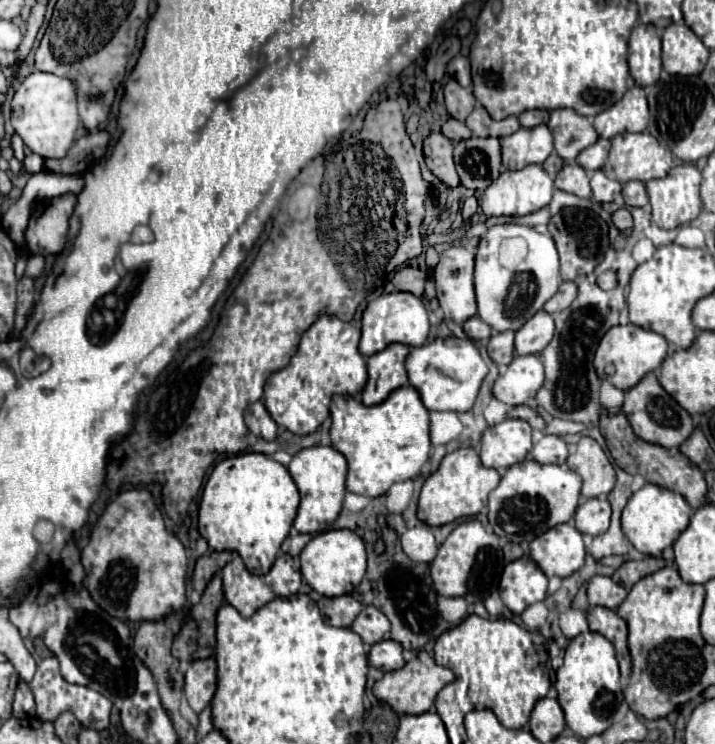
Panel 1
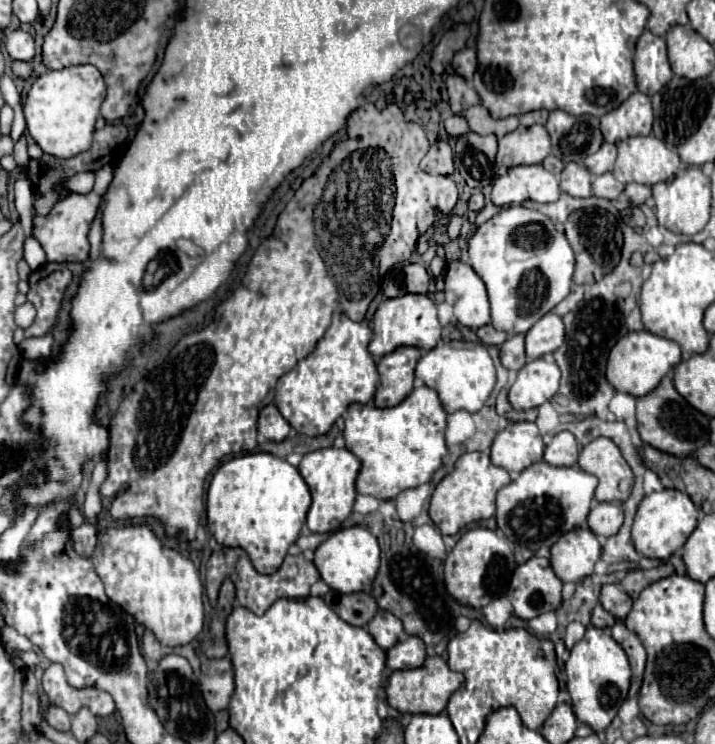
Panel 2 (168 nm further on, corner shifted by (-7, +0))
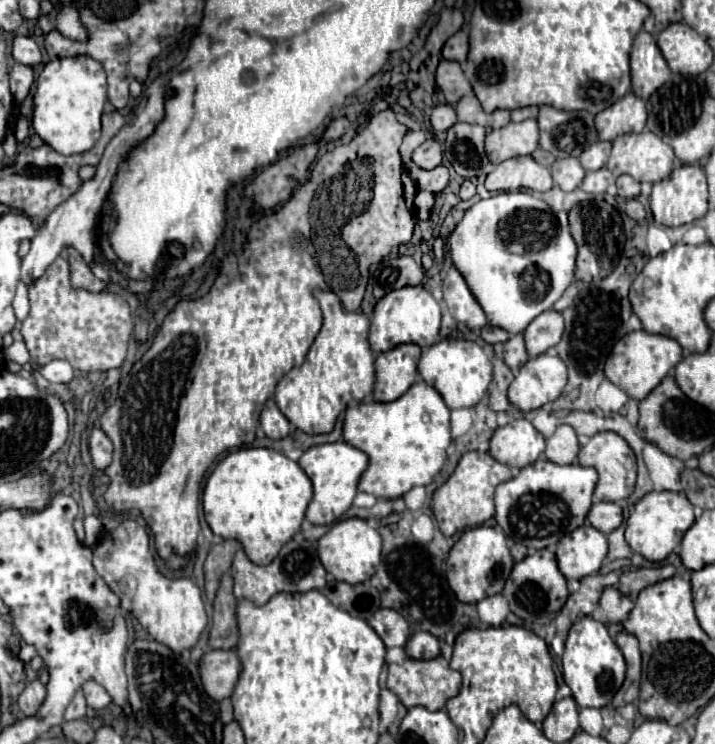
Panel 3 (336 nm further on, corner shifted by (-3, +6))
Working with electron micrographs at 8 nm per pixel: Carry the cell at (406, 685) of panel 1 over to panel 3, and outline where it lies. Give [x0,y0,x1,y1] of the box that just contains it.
[387,657,461,711]

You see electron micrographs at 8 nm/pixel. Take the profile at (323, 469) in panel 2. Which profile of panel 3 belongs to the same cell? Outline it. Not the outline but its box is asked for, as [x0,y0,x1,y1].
[299,441,367,525]

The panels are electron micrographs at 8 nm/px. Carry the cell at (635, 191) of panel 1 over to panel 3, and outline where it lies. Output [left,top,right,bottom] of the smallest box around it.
[617,175,641,199]

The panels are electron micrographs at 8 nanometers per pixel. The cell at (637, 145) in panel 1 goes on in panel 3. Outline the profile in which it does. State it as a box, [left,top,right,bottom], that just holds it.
[607,129,675,183]

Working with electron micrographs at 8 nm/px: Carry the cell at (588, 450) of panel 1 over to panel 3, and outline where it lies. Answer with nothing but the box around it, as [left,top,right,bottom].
[579,431,637,501]

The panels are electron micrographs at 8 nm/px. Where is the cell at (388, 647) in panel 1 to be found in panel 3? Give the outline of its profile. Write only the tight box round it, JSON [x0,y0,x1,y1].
[405,631,439,659]

